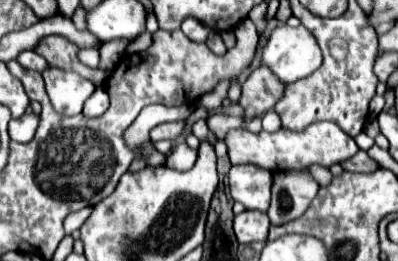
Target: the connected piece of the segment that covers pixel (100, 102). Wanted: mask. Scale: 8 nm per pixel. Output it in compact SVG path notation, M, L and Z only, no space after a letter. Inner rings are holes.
M96 88L96 92L86 100L82 114L84 116L102 116L102 112L108 108L108 94L104 88Z

